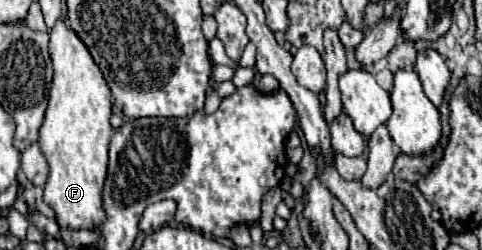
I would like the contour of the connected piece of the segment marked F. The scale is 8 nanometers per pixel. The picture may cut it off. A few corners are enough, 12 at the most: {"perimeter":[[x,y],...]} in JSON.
{"perimeter":[[64,19],[38,139],[58,225],[106,219],[112,93]]}

